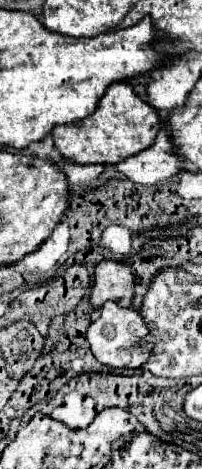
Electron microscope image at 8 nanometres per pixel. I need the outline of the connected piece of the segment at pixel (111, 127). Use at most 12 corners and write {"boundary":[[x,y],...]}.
{"boundary":[[128,82],[52,130],[76,164],[118,164],[154,144],[160,114]]}

